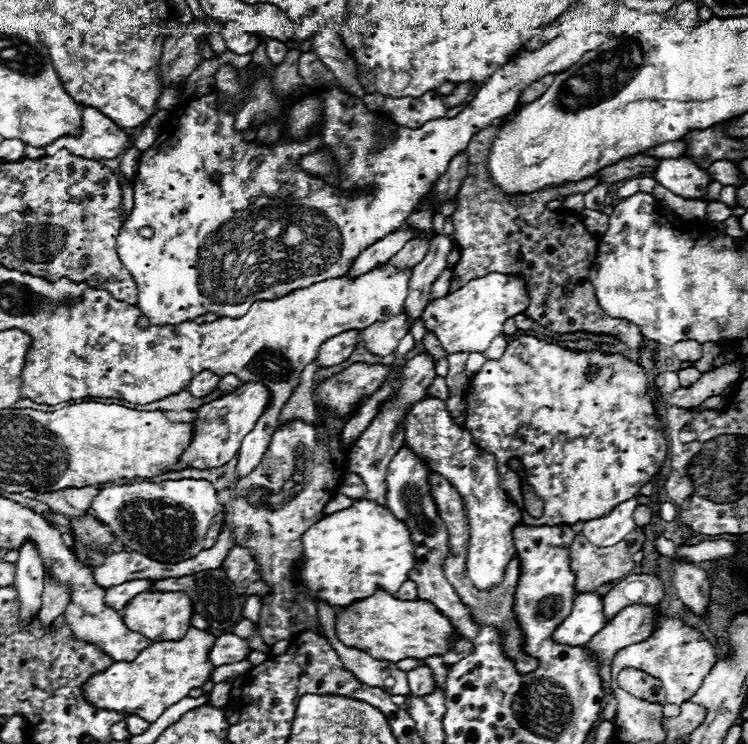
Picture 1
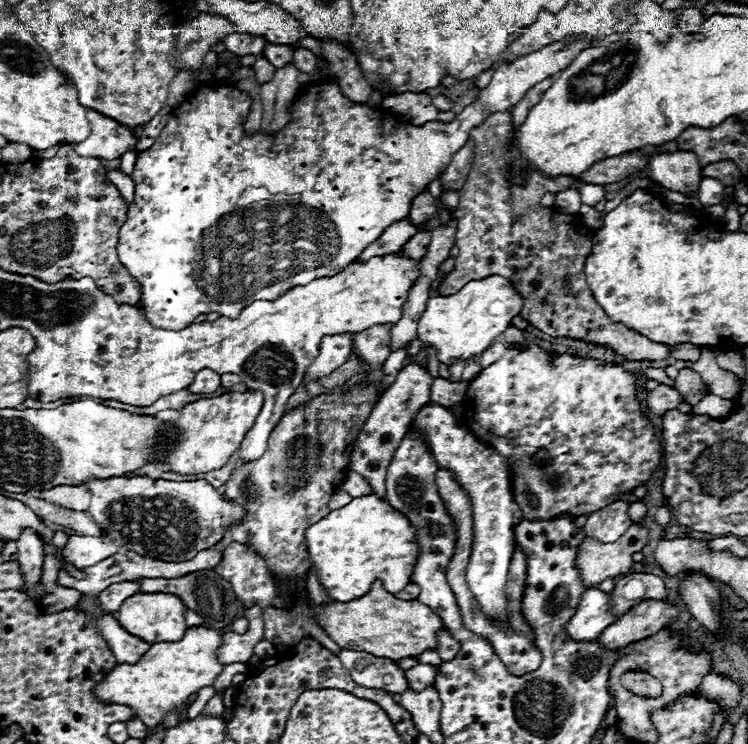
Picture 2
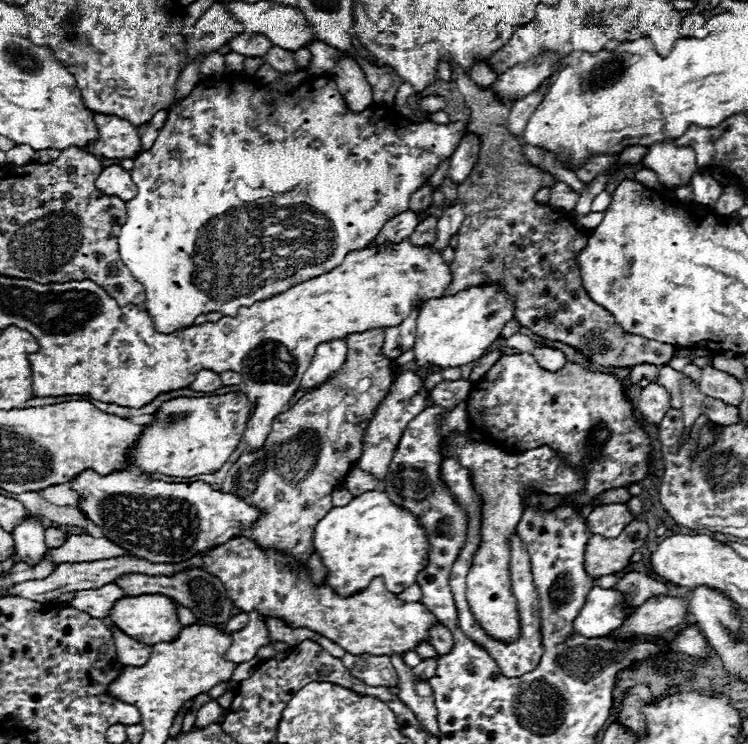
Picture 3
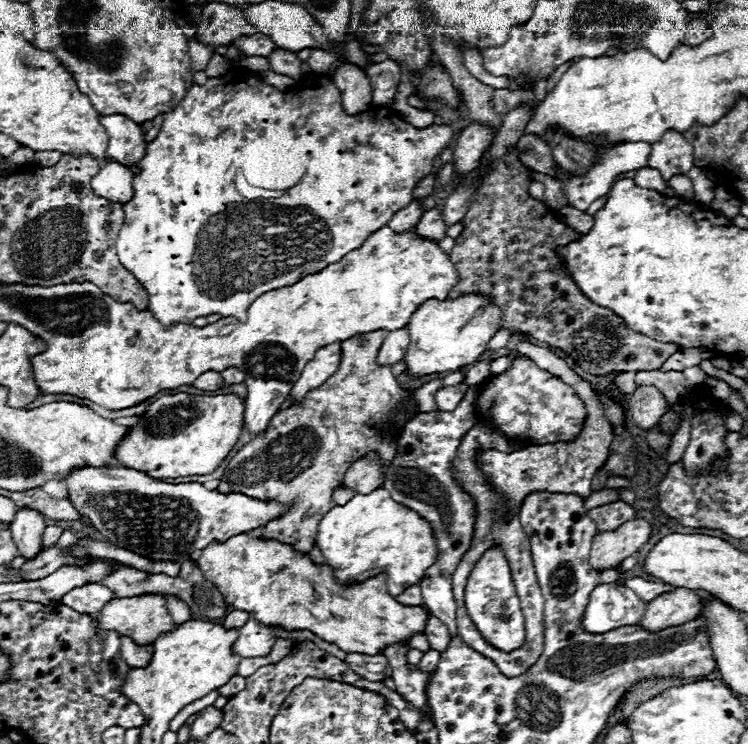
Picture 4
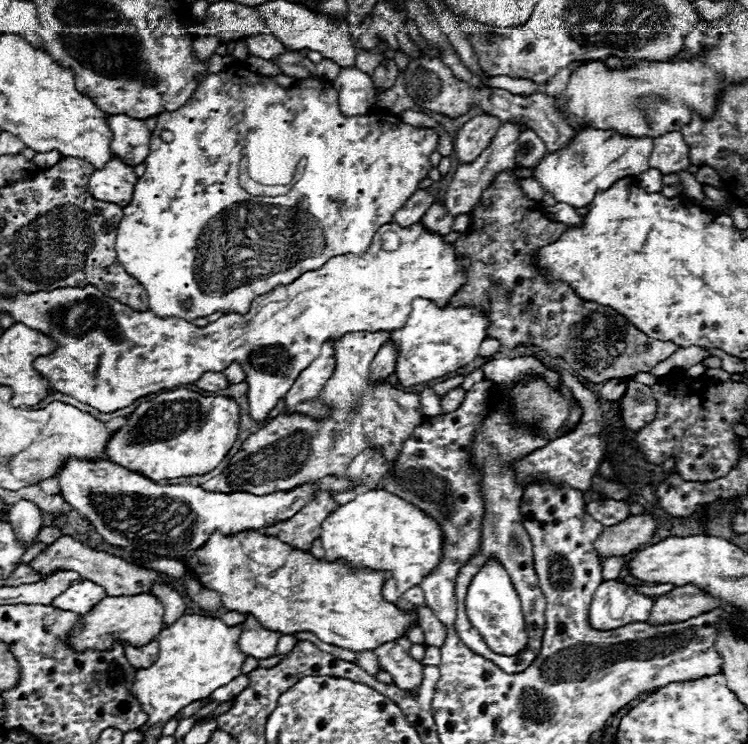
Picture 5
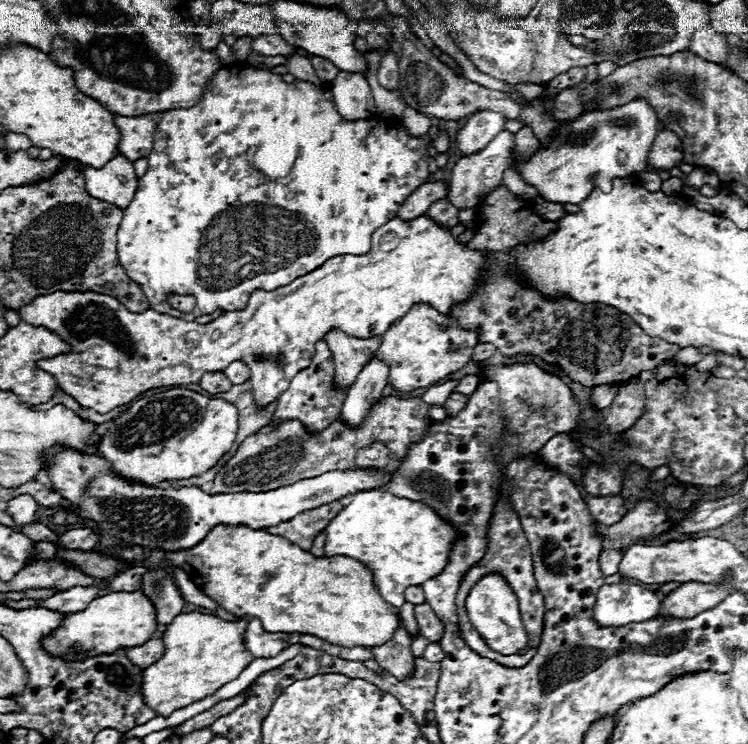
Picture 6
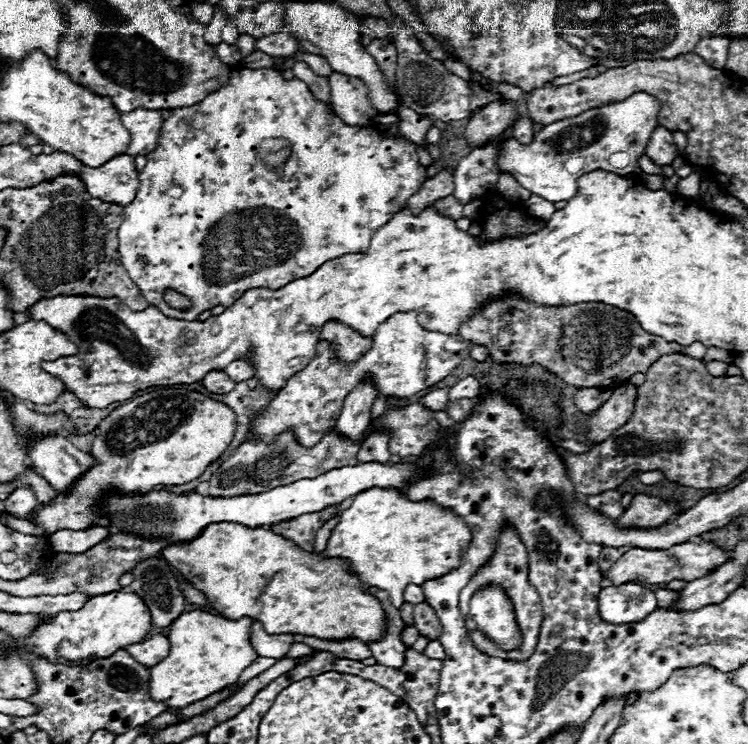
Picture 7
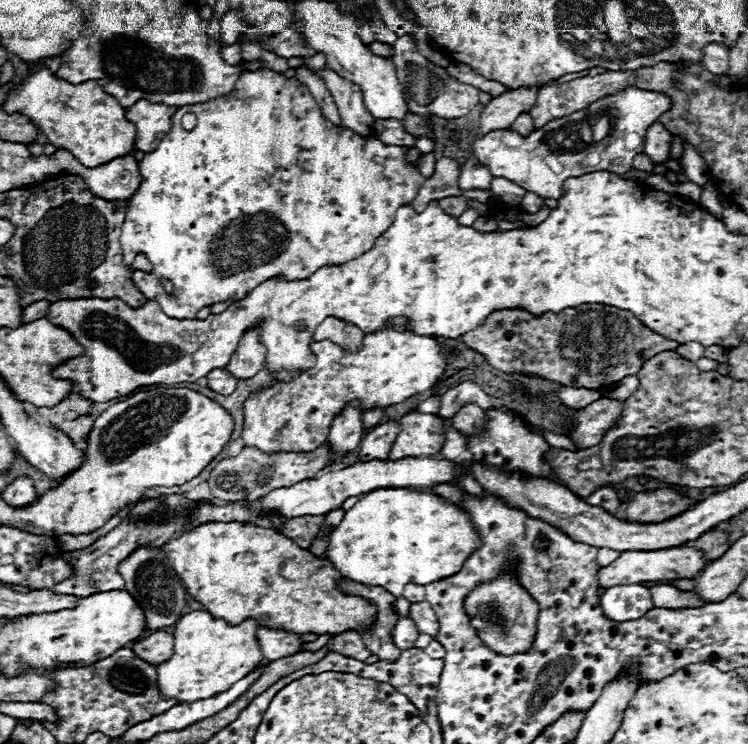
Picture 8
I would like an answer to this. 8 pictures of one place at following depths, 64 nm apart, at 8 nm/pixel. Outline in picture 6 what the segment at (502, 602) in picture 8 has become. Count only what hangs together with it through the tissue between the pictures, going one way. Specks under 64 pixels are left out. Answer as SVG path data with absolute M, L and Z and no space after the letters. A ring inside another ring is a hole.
M502 484L502 492L500 492L500 500L496 502L494 506L494 514L492 514L492 520L490 520L490 526L488 526L488 546L486 546L486 554L480 562L476 562L462 578L460 582L460 588L458 588L458 594L456 594L456 606L458 606L458 622L460 622L460 636L464 638L464 642L480 656L486 656L486 658L492 658L494 662L500 662L502 666L508 666L508 668L522 668L526 666L538 646L540 646L540 636L542 636L542 630L544 630L544 596L540 594L538 590L538 584L534 580L534 570L532 570L532 554L530 554L530 544L526 540L526 534L522 530L522 524L520 524L520 518L518 514L514 512L512 504L510 504L510 486L508 484ZM486 572L500 572L506 582L510 584L510 588L514 590L514 594L518 596L518 602L520 602L520 614L522 614L522 622L524 622L524 628L526 628L526 634L528 634L528 646L524 650L520 650L518 654L512 654L512 656L504 656L504 654L496 654L494 650L488 648L488 644L484 642L484 638L474 630L474 626L470 624L468 616L466 616L466 608L464 608L464 602L466 602L466 596L470 592L470 588L486 574Z

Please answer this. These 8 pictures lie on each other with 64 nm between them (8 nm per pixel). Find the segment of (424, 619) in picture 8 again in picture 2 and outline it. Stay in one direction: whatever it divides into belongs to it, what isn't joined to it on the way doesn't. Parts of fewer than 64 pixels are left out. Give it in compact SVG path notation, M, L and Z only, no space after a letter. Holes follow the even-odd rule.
M442 630L442 632L438 632L438 654L442 656L442 660L452 660L452 658L456 658L456 654L460 652L460 642L456 640L456 638L452 638L450 636L450 632L448 630Z

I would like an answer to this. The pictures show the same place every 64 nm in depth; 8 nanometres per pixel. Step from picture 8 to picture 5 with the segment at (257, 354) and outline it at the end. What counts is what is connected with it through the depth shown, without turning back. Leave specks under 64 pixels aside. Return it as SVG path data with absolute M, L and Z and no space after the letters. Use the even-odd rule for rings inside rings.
M230 364L226 370L224 370L224 376L228 378L228 382L230 384L240 384L240 382L244 382L246 380L246 372L242 370L242 366L240 364Z

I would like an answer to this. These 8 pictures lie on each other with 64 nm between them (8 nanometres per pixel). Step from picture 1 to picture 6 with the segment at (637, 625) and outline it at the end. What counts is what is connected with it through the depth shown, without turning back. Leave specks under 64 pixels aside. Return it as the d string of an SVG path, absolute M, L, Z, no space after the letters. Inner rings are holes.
M732 580L722 586L686 582L680 588L660 598L658 616L674 616L674 618L692 618L712 606L718 606L728 594L732 594Z

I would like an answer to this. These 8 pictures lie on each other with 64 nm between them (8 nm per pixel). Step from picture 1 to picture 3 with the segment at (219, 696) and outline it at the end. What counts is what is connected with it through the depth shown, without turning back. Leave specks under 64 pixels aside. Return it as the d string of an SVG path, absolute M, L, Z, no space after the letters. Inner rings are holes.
M210 700L208 704L204 704L198 714L196 714L196 726L198 728L204 728L212 722L224 722L224 714L226 710L218 704L218 700Z

